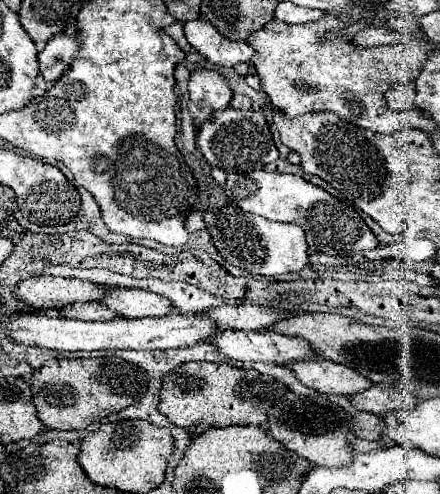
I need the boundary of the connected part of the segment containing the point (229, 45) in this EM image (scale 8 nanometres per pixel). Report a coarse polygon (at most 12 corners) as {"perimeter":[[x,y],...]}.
{"perimeter":[[205,19],[185,23],[189,43],[211,63],[235,67],[253,57]]}

